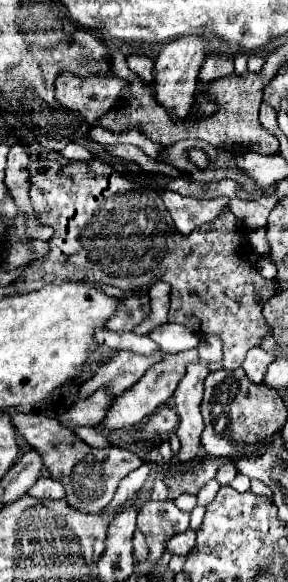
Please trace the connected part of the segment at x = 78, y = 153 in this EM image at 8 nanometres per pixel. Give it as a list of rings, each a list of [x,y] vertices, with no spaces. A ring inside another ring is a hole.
[[[69,143],[65,149],[61,149],[59,151],[65,159],[69,159],[69,161],[91,161],[93,159],[93,153],[87,149],[87,147],[83,147],[83,145],[77,145],[77,143]]]

